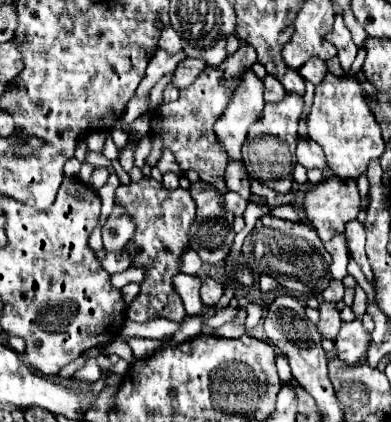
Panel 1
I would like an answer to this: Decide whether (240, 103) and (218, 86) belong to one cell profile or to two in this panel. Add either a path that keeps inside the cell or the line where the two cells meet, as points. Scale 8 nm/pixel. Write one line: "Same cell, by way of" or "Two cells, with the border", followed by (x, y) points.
Two cells, with the border (230, 159), (225, 149), (217, 140), (214, 125), (229, 105), (237, 86), (242, 81), (243, 74), (248, 72), (248, 69), (251, 69)

